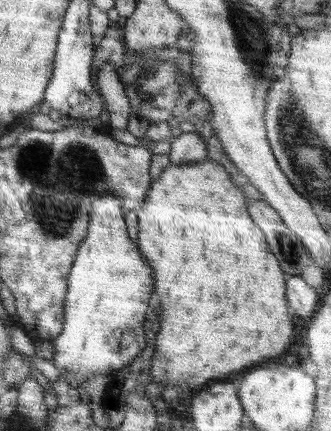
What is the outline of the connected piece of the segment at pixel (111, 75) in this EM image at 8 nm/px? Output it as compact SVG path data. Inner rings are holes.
M105 62L97 72L96 89L102 96L104 107L109 112L111 129L126 130L131 104L124 87L111 62Z

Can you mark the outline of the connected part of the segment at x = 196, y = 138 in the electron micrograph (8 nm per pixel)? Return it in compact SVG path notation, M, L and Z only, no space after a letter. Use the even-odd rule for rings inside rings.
M198 132L181 133L171 142L171 151L168 158L172 166L190 164L207 159L208 151Z

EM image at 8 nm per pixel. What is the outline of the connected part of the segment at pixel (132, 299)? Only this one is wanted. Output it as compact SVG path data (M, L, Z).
M106 192L92 203L88 233L80 243L80 250L68 275L63 310L64 324L61 333L50 340L56 348L53 363L62 374L75 374L77 380L82 383L98 373L110 376L113 371L132 364L133 359L146 348L146 334L142 330L142 322L148 310L150 294L154 290L152 270L146 262L139 246L128 235L120 197Z

